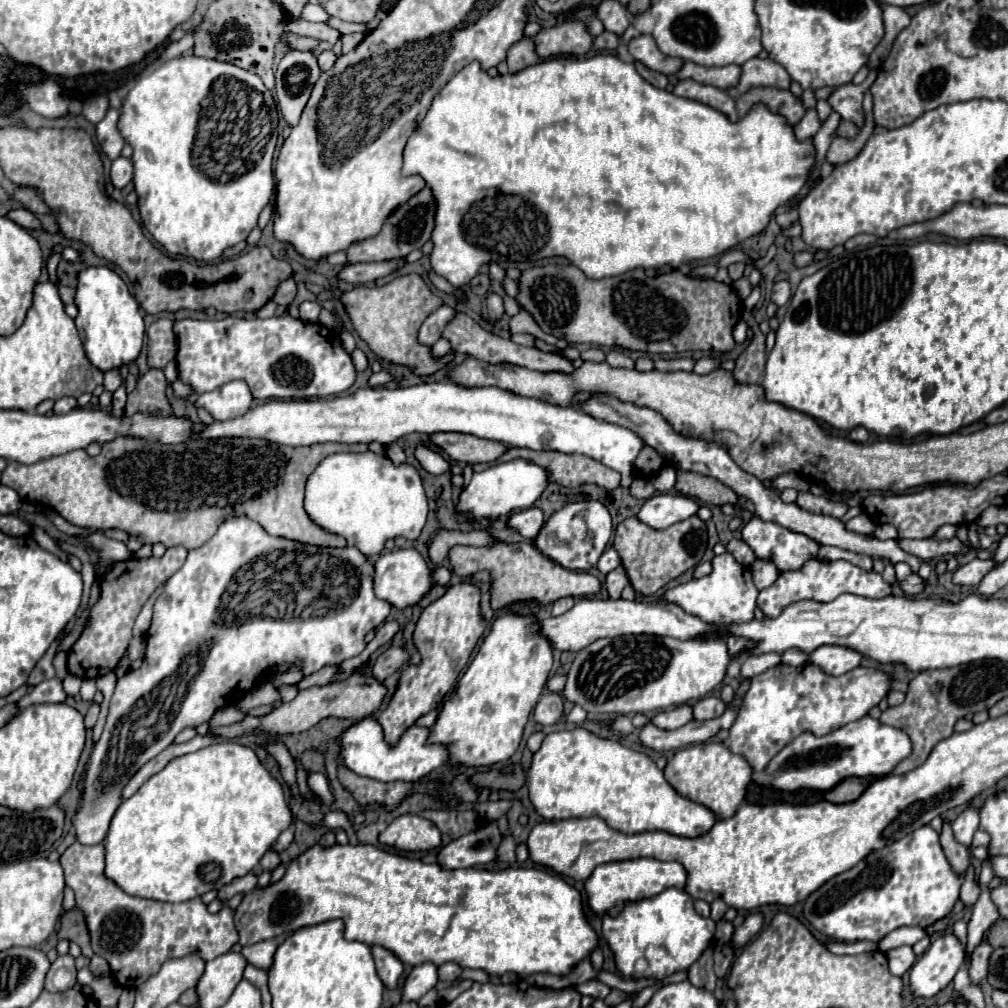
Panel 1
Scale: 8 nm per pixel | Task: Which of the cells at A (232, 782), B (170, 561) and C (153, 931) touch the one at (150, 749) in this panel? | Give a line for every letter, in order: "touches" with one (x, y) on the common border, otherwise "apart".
A: touches (111, 819)
B: touches (179, 569)
C: touches (89, 845)

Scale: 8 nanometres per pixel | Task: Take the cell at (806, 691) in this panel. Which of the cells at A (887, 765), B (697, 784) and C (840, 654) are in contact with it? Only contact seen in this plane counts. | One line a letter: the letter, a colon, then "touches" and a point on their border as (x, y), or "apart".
A: touches (811, 734)
B: touches (741, 756)
C: touches (832, 674)

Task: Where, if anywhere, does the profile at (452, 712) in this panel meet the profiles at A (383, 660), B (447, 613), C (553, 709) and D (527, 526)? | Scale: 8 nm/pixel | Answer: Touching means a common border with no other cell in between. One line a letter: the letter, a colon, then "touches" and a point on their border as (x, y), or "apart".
A: apart
B: touches (450, 692)
C: touches (536, 702)
D: apart

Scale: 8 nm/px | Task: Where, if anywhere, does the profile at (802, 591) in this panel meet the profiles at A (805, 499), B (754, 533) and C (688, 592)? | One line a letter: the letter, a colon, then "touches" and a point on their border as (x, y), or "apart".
A: apart
B: touches (799, 567)
C: touches (757, 597)

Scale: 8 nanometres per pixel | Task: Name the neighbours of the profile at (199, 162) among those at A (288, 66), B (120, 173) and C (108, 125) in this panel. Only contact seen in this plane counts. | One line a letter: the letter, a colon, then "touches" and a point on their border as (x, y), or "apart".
A: touches (276, 105)
B: touches (132, 169)
C: touches (117, 127)

